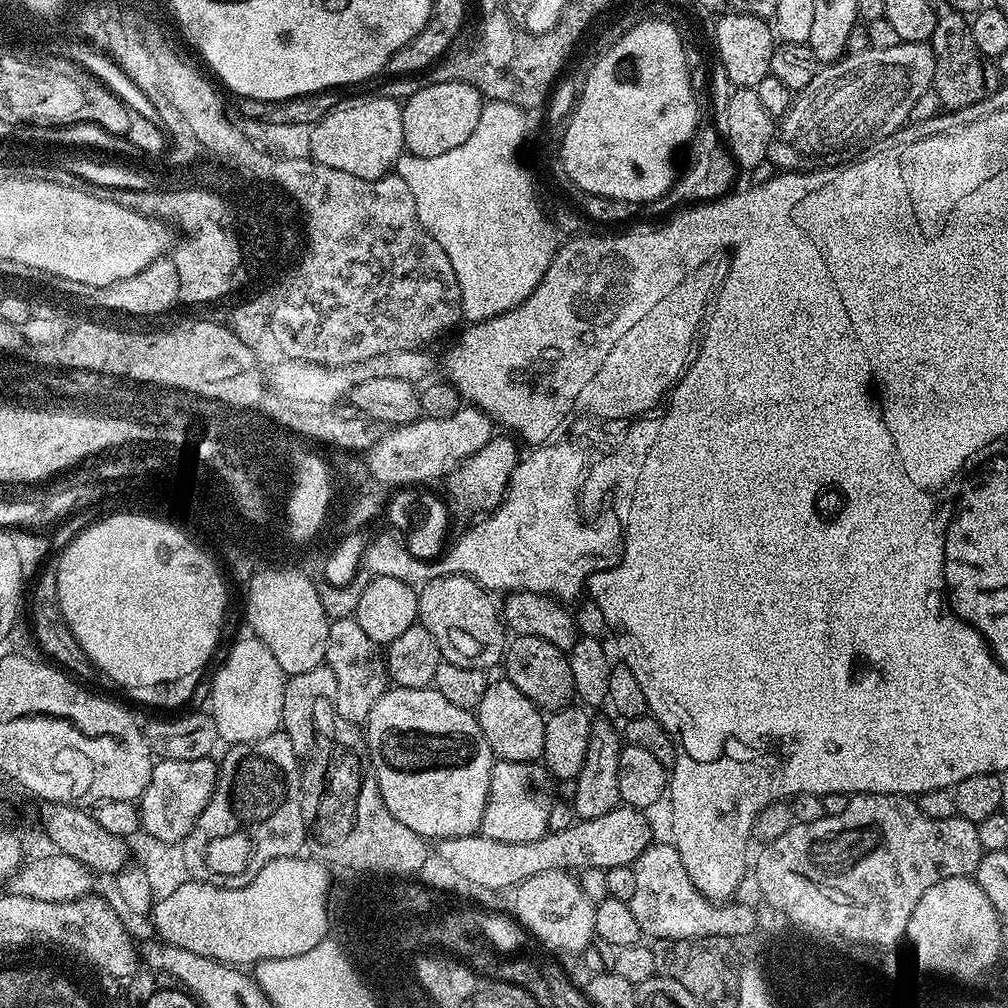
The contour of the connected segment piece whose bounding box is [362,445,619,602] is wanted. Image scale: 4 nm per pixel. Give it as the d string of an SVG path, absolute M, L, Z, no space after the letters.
M564 445L564 450L554 450L550 460L544 464L516 465L508 483L508 491L504 501L492 512L487 513L477 524L472 524L435 562L419 560L408 552L408 545L403 539L395 540L391 531L381 536L371 537L362 559L363 571L369 577L398 578L398 582L406 582L419 586L439 576L469 576L483 588L493 594L515 594L517 592L536 592L540 596L551 596L553 600L569 602L579 592L585 591L588 579L598 570L606 570L606 566L614 566L616 552L619 552L619 537L612 524L604 524L604 528L581 526L576 520L576 508L572 508L572 500L576 500L576 485L580 484L580 456L572 452L572 448Z

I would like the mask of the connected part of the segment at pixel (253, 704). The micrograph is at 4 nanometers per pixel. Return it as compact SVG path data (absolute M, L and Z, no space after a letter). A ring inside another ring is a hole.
M253 636L238 641L217 670L209 685L208 713L215 724L217 739L227 745L261 741L283 725L286 678L265 644Z

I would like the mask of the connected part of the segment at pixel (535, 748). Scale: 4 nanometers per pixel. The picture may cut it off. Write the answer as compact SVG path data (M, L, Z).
M506 678L493 679L488 685L482 702L474 710L476 721L480 723L482 734L490 746L496 760L506 762L524 762L530 764L539 761L544 755L545 713L537 708L514 682Z

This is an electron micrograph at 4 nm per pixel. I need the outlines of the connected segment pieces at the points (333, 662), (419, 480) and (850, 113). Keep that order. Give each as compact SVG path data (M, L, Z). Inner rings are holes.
M353 617L333 620L328 626L324 663L330 670L334 670L338 714L342 714L346 722L357 726L363 725L368 719L370 710L374 710L374 702L382 698L390 684L385 653L381 645L373 642L366 635L366 630L362 630L362 626L358 626Z
M461 406L450 418L424 416L412 424L402 424L385 431L378 443L367 449L366 472L380 484L424 486L427 480L447 477L466 458L478 454L493 435L494 421L481 408Z
M901 42L898 46L890 46L890 50L868 48L862 53L848 54L821 67L814 82L793 95L788 113L779 117L768 160L786 172L814 172L818 168L835 168L837 164L851 161L867 149L864 148L867 144L879 145L884 142L879 140L894 135L904 123L909 123L915 102L924 91L933 87L935 62L935 54L927 43Z

